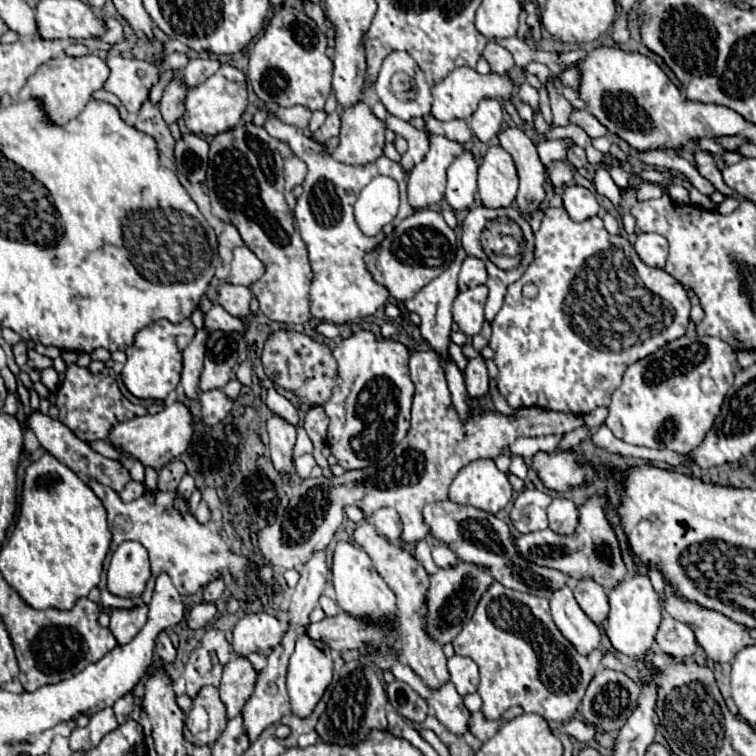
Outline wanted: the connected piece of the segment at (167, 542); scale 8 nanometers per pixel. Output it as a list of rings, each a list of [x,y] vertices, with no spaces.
[[[89,480],[91,490],[95,492],[95,496],[103,502],[105,510],[107,510],[107,526],[109,532],[113,534],[109,553],[103,563],[103,571],[99,590],[101,592],[101,606],[105,608],[105,586],[107,586],[107,570],[109,568],[110,557],[113,550],[125,542],[125,540],[137,540],[145,546],[145,550],[149,552],[149,562],[151,562],[151,578],[145,586],[145,592],[133,600],[133,598],[119,598],[119,596],[111,596],[113,604],[107,602],[109,608],[133,608],[137,604],[147,604],[151,602],[152,594],[155,586],[155,576],[161,572],[167,572],[175,584],[175,588],[179,590],[181,596],[191,596],[195,594],[199,588],[203,588],[205,584],[209,584],[211,580],[223,578],[225,574],[233,576],[235,582],[239,582],[241,586],[255,586],[255,584],[263,584],[265,588],[269,588],[273,594],[281,594],[283,586],[279,584],[279,580],[275,578],[275,574],[271,572],[271,568],[267,564],[257,564],[247,556],[239,556],[235,554],[221,538],[221,522],[207,522],[205,526],[199,524],[195,520],[195,516],[189,514],[189,506],[183,498],[179,498],[177,492],[151,492],[151,494],[143,494],[139,500],[125,504],[119,494],[107,486],[101,486],[95,480]]]

